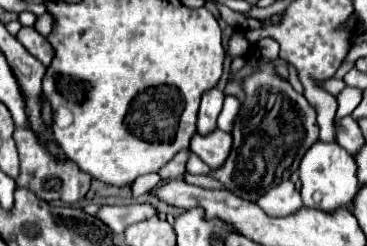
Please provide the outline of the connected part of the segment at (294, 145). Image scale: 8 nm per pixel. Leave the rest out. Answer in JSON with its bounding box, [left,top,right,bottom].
[212,38,318,200]

